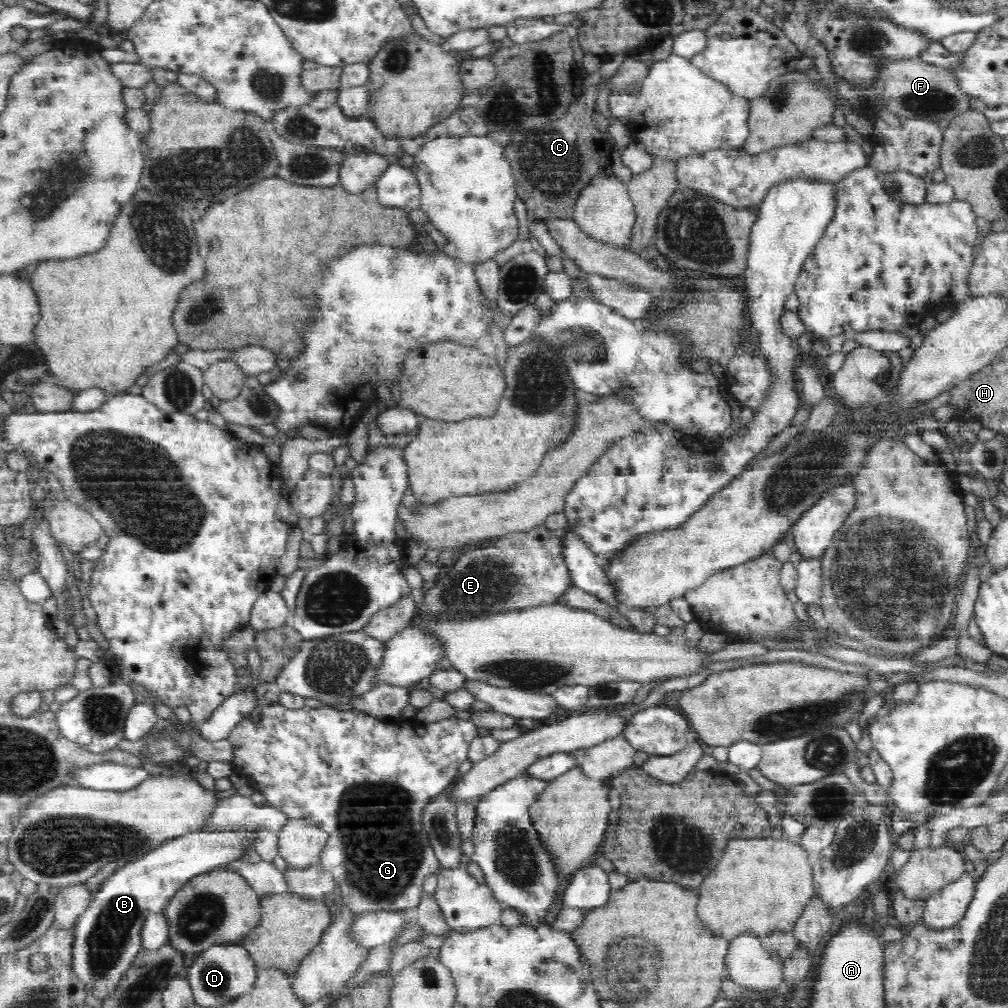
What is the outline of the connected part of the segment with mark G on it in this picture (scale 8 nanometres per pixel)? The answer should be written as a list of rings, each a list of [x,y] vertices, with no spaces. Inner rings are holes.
[[[278,703],[262,706],[260,714],[259,723],[253,723],[250,721],[250,717],[246,716],[244,720],[238,722],[234,730],[228,735],[227,739],[232,743],[233,748],[233,759],[230,762],[233,766],[233,772],[240,774],[249,784],[262,793],[266,797],[267,805],[284,812],[291,819],[308,819],[328,833],[328,842],[326,842],[322,854],[320,854],[319,865],[333,874],[335,883],[340,888],[344,905],[350,907],[354,914],[361,915],[377,910],[415,910],[422,896],[424,896],[422,889],[424,879],[429,874],[436,874],[442,868],[431,847],[428,835],[422,828],[421,816],[424,808],[431,804],[435,796],[447,793],[460,778],[458,767],[469,758],[469,744],[478,736],[478,727],[469,719],[457,719],[452,716],[428,724],[420,734],[416,730],[412,730],[412,736],[410,736],[410,730],[404,730],[404,728],[398,728],[398,726],[388,726],[388,724],[376,720],[374,716],[352,710],[341,711],[328,706],[289,709]]]

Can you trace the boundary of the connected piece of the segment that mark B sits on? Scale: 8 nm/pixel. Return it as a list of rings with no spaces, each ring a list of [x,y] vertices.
[[[222,828],[190,832],[171,838],[163,842],[158,848],[154,848],[140,858],[136,858],[134,862],[118,867],[101,884],[100,889],[92,896],[89,907],[82,912],[74,925],[75,942],[74,947],[72,947],[71,964],[74,964],[75,975],[79,977],[79,981],[83,984],[85,990],[88,990],[94,998],[98,998],[100,1001],[106,1001],[110,994],[114,994],[114,990],[118,988],[124,972],[132,966],[134,958],[143,951],[140,932],[146,918],[153,913],[162,913],[164,906],[168,904],[168,900],[190,878],[240,859],[244,850],[246,850],[246,846],[254,843],[254,838],[254,829]]]

